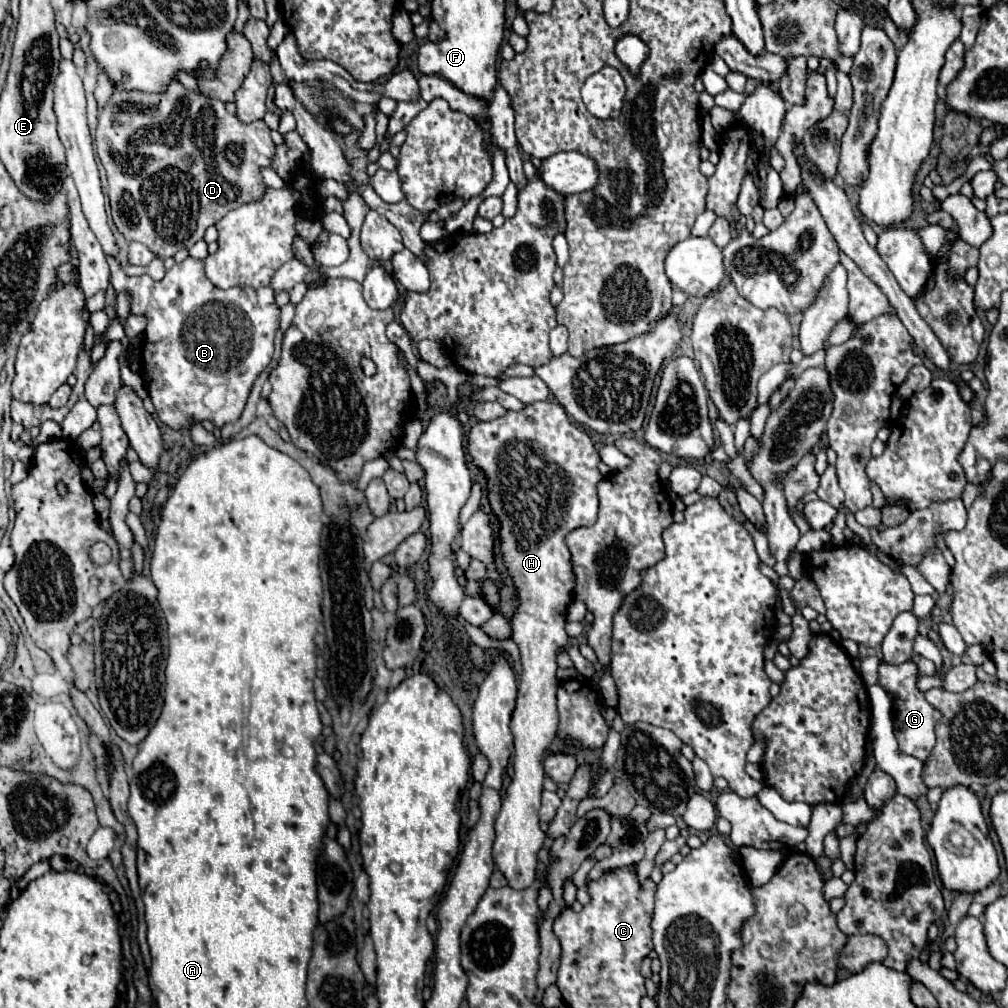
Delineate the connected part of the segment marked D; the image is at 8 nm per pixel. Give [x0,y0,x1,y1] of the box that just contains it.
[95,80,275,258]

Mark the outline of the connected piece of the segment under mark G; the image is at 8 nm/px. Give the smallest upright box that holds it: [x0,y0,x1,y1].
[879,660,939,762]

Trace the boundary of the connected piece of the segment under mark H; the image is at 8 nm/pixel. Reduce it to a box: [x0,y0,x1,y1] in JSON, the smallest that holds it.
[467,402,603,890]

